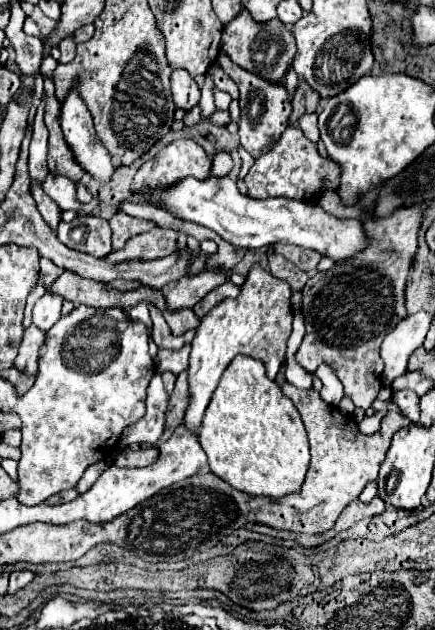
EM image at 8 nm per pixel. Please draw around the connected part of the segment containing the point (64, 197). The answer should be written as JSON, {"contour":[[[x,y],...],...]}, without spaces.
{"contour":[[[49,174],[43,182],[43,190],[49,198],[53,198],[57,202],[57,206],[61,210],[75,210],[75,212],[85,212],[91,214],[95,208],[95,204],[99,204],[98,200],[92,200],[88,204],[79,202],[77,198],[77,182],[61,176],[61,174]]]}

